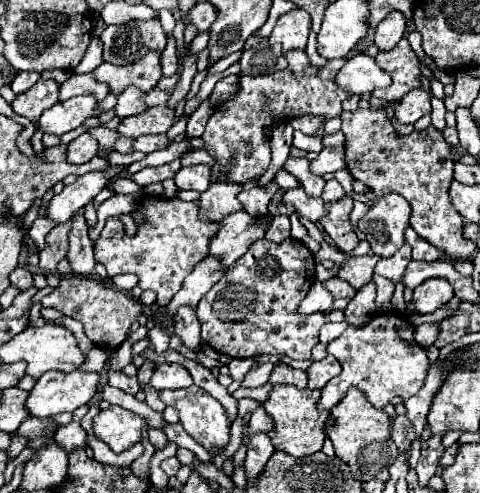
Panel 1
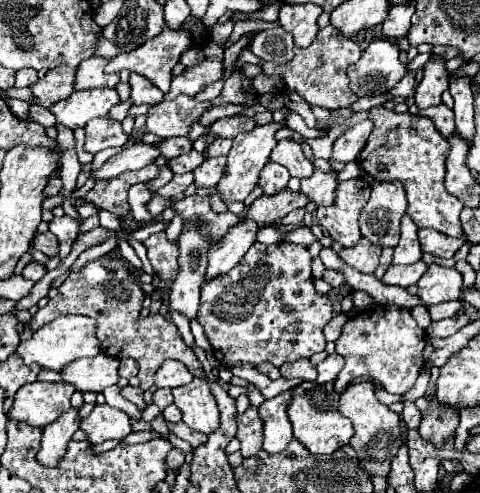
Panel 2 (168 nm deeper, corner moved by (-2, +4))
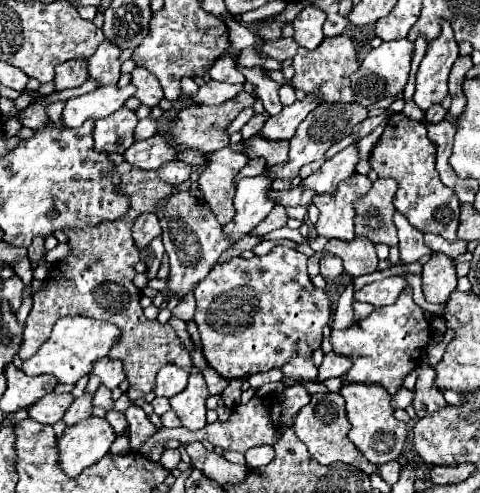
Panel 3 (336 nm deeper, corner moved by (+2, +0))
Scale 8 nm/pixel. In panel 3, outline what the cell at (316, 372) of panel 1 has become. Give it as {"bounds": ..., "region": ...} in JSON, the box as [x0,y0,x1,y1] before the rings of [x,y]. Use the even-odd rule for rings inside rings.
{"bounds":[318,351,352,381],"region":[[[330,351],[330,353],[324,355],[322,365],[318,367],[320,369],[318,379],[324,381],[324,379],[330,379],[330,377],[344,377],[350,367],[352,367],[350,357],[344,357],[344,355],[338,355],[338,353]]]}

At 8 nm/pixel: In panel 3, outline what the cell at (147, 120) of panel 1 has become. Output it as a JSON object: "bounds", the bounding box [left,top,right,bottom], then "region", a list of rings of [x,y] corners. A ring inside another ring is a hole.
{"bounds":[170,91,254,153],"region":[[[242,91],[238,97],[226,101],[224,105],[192,105],[182,109],[172,121],[170,121],[170,135],[172,135],[172,143],[180,145],[180,147],[194,147],[202,153],[214,153],[218,149],[224,149],[230,145],[230,137],[226,133],[226,127],[236,119],[236,115],[244,109],[244,107],[252,107],[254,99]]]}

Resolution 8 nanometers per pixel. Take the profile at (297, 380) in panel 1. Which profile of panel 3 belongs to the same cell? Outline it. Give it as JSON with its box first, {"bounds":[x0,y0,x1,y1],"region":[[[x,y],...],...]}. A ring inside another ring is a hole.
{"bounds":[282,359,318,379],"region":[[[290,359],[286,367],[282,367],[282,373],[286,377],[300,377],[300,379],[316,379],[318,367],[312,363],[312,359]]]}

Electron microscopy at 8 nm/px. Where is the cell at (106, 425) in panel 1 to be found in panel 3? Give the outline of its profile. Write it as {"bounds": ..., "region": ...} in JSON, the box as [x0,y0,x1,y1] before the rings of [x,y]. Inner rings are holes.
{"bounds":[58,417,116,477],"region":[[[88,417],[82,423],[76,423],[74,427],[66,427],[64,435],[58,437],[58,455],[60,455],[58,461],[62,471],[66,475],[78,477],[84,471],[84,467],[100,461],[110,451],[110,445],[114,443],[114,439],[116,439],[116,433],[112,431],[110,423],[100,417]]]}

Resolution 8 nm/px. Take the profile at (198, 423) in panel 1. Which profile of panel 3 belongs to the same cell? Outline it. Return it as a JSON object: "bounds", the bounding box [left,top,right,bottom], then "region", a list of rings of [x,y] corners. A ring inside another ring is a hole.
{"bounds":[170,373,208,431],"region":[[[196,373],[190,375],[186,389],[170,399],[170,405],[172,411],[180,417],[182,425],[190,431],[196,431],[206,425],[206,405],[204,405],[206,399],[208,399],[206,381],[202,373]]]}

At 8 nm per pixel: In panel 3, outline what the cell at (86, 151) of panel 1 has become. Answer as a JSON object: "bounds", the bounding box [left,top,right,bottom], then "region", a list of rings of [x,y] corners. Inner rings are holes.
{"bounds":[94,109,138,153],"region":[[[118,109],[116,113],[98,119],[94,127],[94,143],[96,151],[108,151],[108,153],[124,153],[136,139],[134,139],[134,129],[136,129],[138,117],[136,111],[132,109]]]}

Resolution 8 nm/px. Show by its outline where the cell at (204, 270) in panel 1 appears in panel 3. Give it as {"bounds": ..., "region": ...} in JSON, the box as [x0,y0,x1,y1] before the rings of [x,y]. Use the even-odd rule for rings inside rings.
{"bounds":[224,171,276,243],"region":[[[262,171],[256,177],[244,177],[238,183],[236,197],[234,197],[234,207],[236,207],[236,217],[232,223],[224,227],[226,235],[232,237],[236,243],[242,239],[252,227],[256,227],[276,205],[274,199],[268,197],[272,191],[272,181],[266,171]]]}

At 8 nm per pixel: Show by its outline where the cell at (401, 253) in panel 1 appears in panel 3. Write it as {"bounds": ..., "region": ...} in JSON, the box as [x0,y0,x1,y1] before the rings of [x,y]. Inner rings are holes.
{"bounds":[394,213,432,263],"region":[[[394,213],[394,225],[398,227],[398,237],[400,237],[400,259],[406,263],[414,263],[424,255],[430,255],[432,251],[424,243],[424,233],[414,229],[408,219],[402,213]]]}

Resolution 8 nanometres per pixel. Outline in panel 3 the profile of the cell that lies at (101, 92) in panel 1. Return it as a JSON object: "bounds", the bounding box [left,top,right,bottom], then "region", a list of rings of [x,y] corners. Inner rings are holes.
{"bounds":[88,39,122,85],"region":[[[108,39],[98,47],[98,51],[88,59],[90,77],[100,85],[114,85],[120,79],[120,53],[122,49]]]}

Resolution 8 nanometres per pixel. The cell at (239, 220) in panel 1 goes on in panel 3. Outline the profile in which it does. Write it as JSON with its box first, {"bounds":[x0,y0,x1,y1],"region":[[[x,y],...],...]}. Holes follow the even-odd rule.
{"bounds":[270,185,316,207],"region":[[[298,185],[298,187],[290,187],[290,189],[286,189],[286,191],[270,191],[270,197],[278,203],[278,205],[284,205],[284,207],[296,207],[296,205],[304,205],[304,207],[308,207],[310,203],[312,203],[312,197],[314,197],[316,193],[314,191],[310,191],[308,187],[302,187],[302,185]]]}

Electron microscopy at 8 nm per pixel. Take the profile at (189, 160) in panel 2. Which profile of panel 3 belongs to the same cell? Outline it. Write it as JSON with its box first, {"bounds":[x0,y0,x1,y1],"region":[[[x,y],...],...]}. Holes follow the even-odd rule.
{"bounds":[158,161,190,185],"region":[[[170,161],[170,163],[166,163],[166,165],[162,165],[160,169],[158,169],[158,175],[160,175],[160,179],[162,181],[166,181],[166,183],[170,183],[170,185],[180,185],[180,183],[184,183],[188,177],[190,177],[190,165],[186,165],[186,163],[182,163],[182,161]]]}

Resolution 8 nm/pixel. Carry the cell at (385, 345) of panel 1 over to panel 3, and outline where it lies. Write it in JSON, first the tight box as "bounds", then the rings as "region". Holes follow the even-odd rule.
{"bounds":[330,291,432,393],"region":[[[402,291],[398,301],[388,307],[374,309],[364,321],[336,331],[332,329],[330,343],[334,351],[340,355],[352,357],[352,369],[346,373],[344,381],[350,383],[378,383],[388,389],[388,393],[396,393],[402,387],[404,377],[416,367],[422,351],[430,343],[432,327],[426,319],[426,313],[412,301],[412,291]]]}

